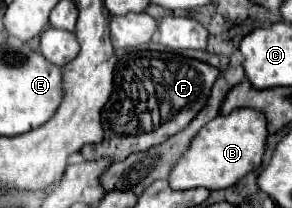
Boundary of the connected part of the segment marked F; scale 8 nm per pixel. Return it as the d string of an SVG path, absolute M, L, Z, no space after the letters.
M123 51L113 73L113 93L101 109L105 137L97 145L83 147L83 159L123 161L131 153L139 153L167 141L171 135L185 129L189 121L203 109L209 89L219 73L219 69L203 61L177 53Z

